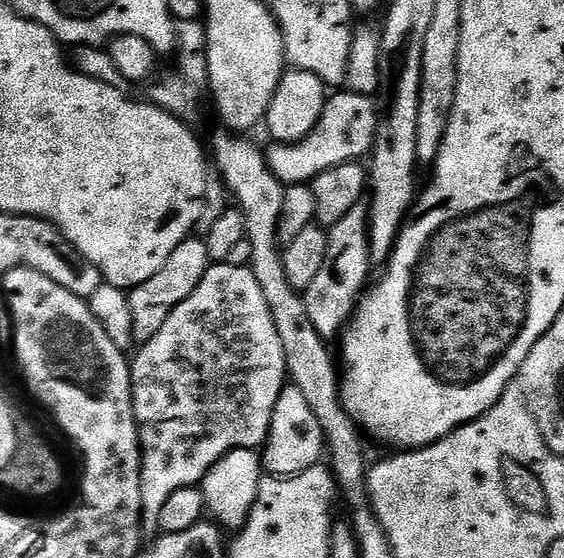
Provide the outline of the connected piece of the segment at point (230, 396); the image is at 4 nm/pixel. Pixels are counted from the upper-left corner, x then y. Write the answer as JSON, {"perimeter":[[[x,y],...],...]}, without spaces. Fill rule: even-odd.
{"perimeter":[[[227,264],[209,265],[206,276],[202,276],[202,284],[198,284],[198,288],[194,288],[194,292],[190,292],[190,296],[186,300],[182,300],[182,304],[178,304],[178,308],[174,308],[174,312],[170,312],[170,320],[166,320],[166,324],[162,324],[162,328],[158,332],[158,336],[154,336],[154,340],[143,343],[135,351],[136,359],[131,359],[132,367],[132,407],[136,413],[136,426],[140,429],[140,467],[142,468],[142,508],[144,509],[144,517],[142,519],[142,530],[145,535],[155,535],[160,530],[160,517],[162,516],[162,504],[166,504],[166,500],[170,500],[170,496],[174,496],[174,492],[178,492],[182,488],[190,488],[191,486],[199,487],[204,481],[206,472],[210,472],[210,468],[214,468],[214,464],[218,464],[218,460],[222,460],[222,456],[226,456],[231,450],[256,450],[263,447],[268,440],[270,432],[270,420],[274,416],[274,404],[278,404],[278,396],[283,392],[286,379],[288,378],[288,369],[286,368],[286,356],[282,356],[282,340],[278,336],[278,328],[274,328],[274,316],[270,316],[270,304],[266,304],[266,296],[262,296],[262,288],[258,288],[258,280],[254,280],[254,272],[251,265],[247,266],[230,266]]]}

